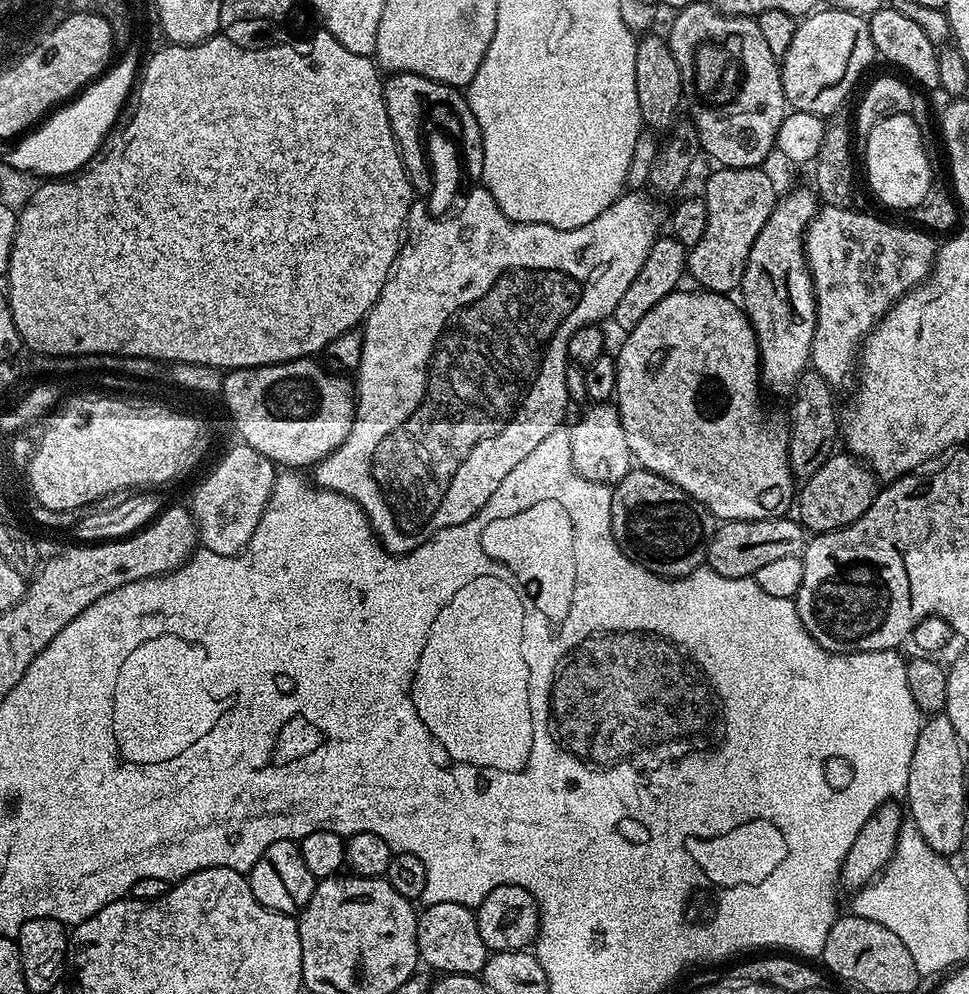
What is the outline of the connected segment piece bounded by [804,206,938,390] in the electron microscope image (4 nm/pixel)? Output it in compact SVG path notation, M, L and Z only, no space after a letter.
M852 206L821 207L804 235L804 252L808 256L808 269L816 291L816 325L810 368L811 371L822 374L822 378L833 390L840 390L843 384L848 384L851 380L853 383L865 338L911 288L916 288L927 280L932 273L932 265L936 263L938 251L937 241L932 241L935 239L927 231L916 226L903 228L880 216L855 212L854 209Z

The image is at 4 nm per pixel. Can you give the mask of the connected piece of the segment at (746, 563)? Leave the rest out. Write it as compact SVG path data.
M787 515L775 516L769 520L725 520L717 527L716 533L712 535L712 541L708 547L707 567L713 568L718 574L726 578L749 578L755 577L762 566L781 558L800 556L806 547L806 529L799 519L788 520Z

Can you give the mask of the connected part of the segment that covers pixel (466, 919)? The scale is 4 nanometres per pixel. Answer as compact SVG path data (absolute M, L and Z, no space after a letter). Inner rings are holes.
M438 902L427 905L419 913L416 921L416 941L420 951L420 960L428 963L430 967L437 968L437 973L451 974L454 976L476 976L483 973L484 963L490 955L487 946L482 942L482 934L478 934L478 922L473 909L455 904L454 902Z

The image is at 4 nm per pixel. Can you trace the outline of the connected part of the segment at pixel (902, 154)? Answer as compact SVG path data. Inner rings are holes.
M905 114L903 116L891 116L874 130L863 141L864 144L864 172L868 175L868 184L872 187L872 192L888 208L908 208L914 210L926 198L926 194L934 187L932 180L932 164L928 161L928 152L924 149L924 136L920 133L920 128L916 125L915 115Z

